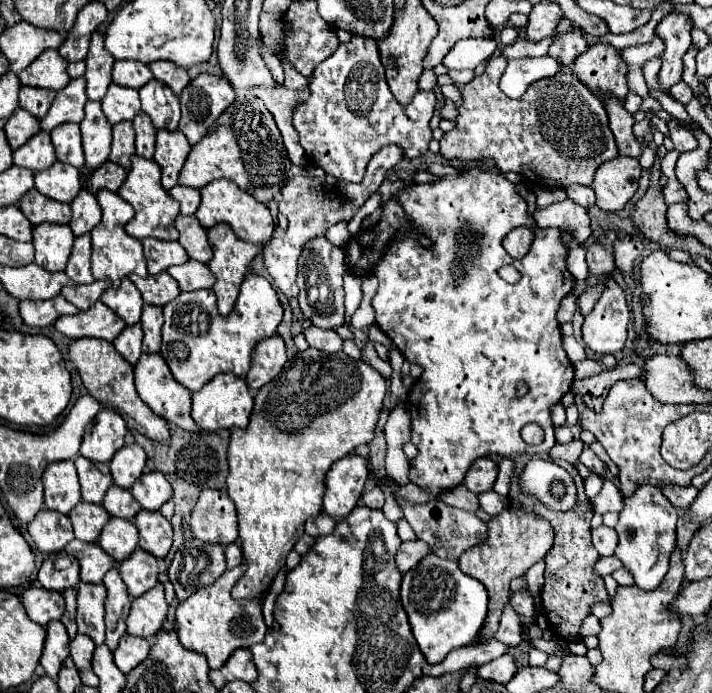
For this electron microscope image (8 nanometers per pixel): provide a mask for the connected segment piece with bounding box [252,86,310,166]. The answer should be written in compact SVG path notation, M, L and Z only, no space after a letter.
M256 86L252 92L272 112L274 122L276 122L280 134L282 134L282 140L284 140L284 146L286 147L288 158L292 160L292 164L304 166L306 158L304 158L302 146L298 144L298 132L292 126L292 110L300 100L304 100L304 96L310 96L310 92L308 90L302 90L302 92L288 90L284 86L278 86L278 88Z

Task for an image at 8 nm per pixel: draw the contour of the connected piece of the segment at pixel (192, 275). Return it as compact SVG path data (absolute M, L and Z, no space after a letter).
M188 260L186 264L180 264L180 266L170 266L168 274L178 282L182 292L212 288L216 282L210 268L196 260Z

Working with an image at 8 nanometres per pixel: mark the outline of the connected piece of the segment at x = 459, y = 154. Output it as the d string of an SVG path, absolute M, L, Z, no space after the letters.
M502 54L492 56L480 76L460 86L464 104L458 108L456 128L440 140L440 156L462 162L492 158L502 172L522 174L542 186L590 186L594 170L618 156L602 100L590 94L572 72L534 82L518 100L506 98L498 88L506 62Z

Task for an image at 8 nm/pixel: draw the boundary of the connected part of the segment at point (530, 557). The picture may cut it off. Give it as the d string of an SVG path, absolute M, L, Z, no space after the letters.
M502 510L500 516L492 518L488 522L488 540L482 546L474 546L466 554L460 556L458 564L460 570L476 580L480 580L486 590L488 590L488 616L486 616L486 626L482 626L482 638L480 642L488 642L494 638L498 624L500 624L500 614L502 606L510 600L510 582L518 576L524 576L530 566L540 562L546 552L550 550L554 540L554 532L550 524L542 518L536 518L534 514L526 510Z

